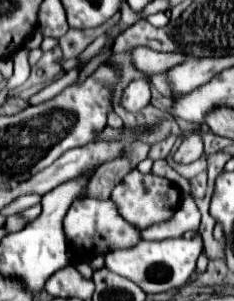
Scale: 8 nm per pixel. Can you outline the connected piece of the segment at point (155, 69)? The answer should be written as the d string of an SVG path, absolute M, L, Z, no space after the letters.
M148 47L134 49L132 55L134 55L134 65L146 75L161 73L161 86L168 86L166 76L162 71L172 69L174 65L180 65L182 61L186 61L186 55L182 53L156 53L156 51L150 51Z

